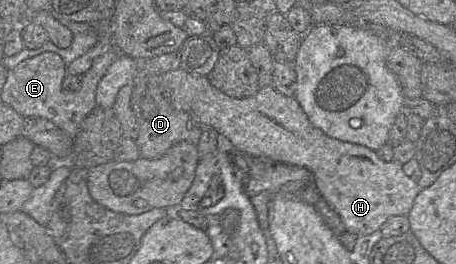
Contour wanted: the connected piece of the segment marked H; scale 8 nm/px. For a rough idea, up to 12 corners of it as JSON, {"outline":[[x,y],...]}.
{"outline":[[182,68],[140,75],[252,162],[307,168],[356,236],[421,190],[329,137],[271,85],[237,99]]}

